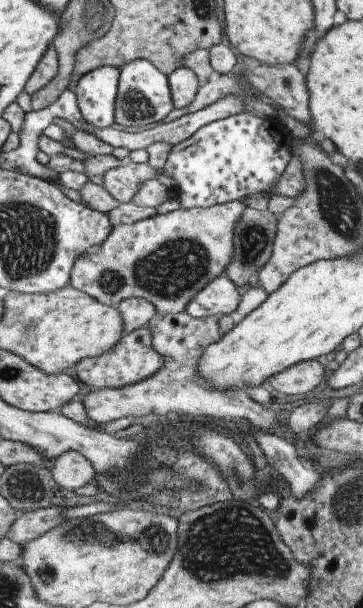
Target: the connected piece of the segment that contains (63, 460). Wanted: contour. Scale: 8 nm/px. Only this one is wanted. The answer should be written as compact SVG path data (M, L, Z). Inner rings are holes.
M72 450L63 451L50 462L52 479L72 491L75 487L86 485L94 479L95 469L80 453Z

